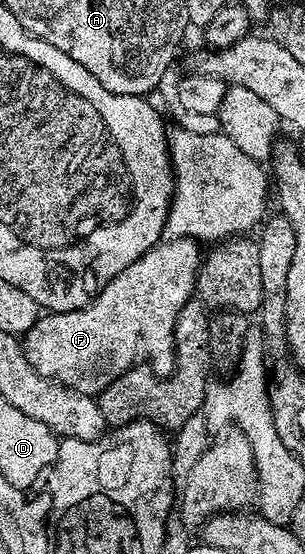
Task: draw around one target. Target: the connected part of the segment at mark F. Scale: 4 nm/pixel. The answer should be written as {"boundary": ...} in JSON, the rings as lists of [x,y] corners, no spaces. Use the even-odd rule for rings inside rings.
{"boundary":[[[191,238],[166,242],[134,260],[80,310],[41,316],[22,338],[32,366],[53,382],[93,396],[137,364],[147,364],[161,376],[171,375],[176,368],[176,321],[184,305],[193,301],[202,253]]]}

